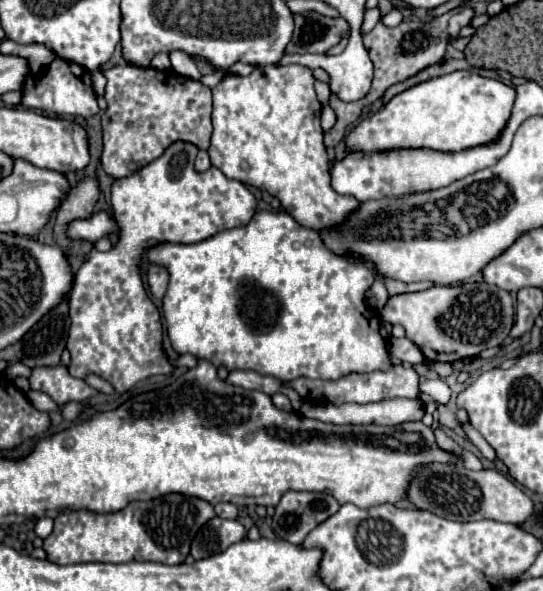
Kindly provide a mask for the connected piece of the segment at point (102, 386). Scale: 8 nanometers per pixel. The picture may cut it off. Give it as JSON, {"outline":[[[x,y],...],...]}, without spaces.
{"outline":[[[94,374],[87,375],[85,381],[99,392],[105,394],[114,393],[114,388],[111,386],[111,384]]]}

